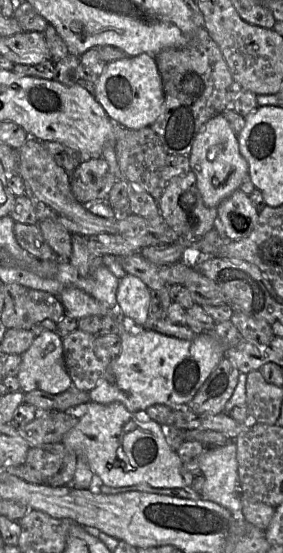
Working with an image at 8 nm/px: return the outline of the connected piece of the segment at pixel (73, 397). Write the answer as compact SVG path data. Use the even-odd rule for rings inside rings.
M73 384L65 392L50 394L41 390L26 392L25 402L34 406L38 412L68 411L90 402L89 393L81 391Z

